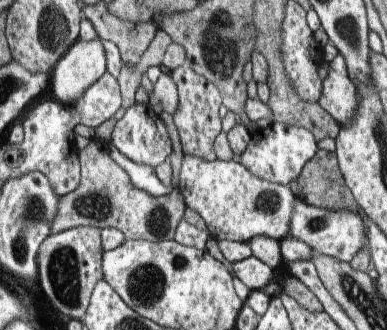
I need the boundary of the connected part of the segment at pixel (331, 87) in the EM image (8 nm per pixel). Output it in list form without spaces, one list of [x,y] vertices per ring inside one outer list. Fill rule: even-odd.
[[[339,53],[329,64],[329,73],[323,77],[319,105],[340,125],[355,117],[359,105],[357,85],[349,79],[347,65]]]

